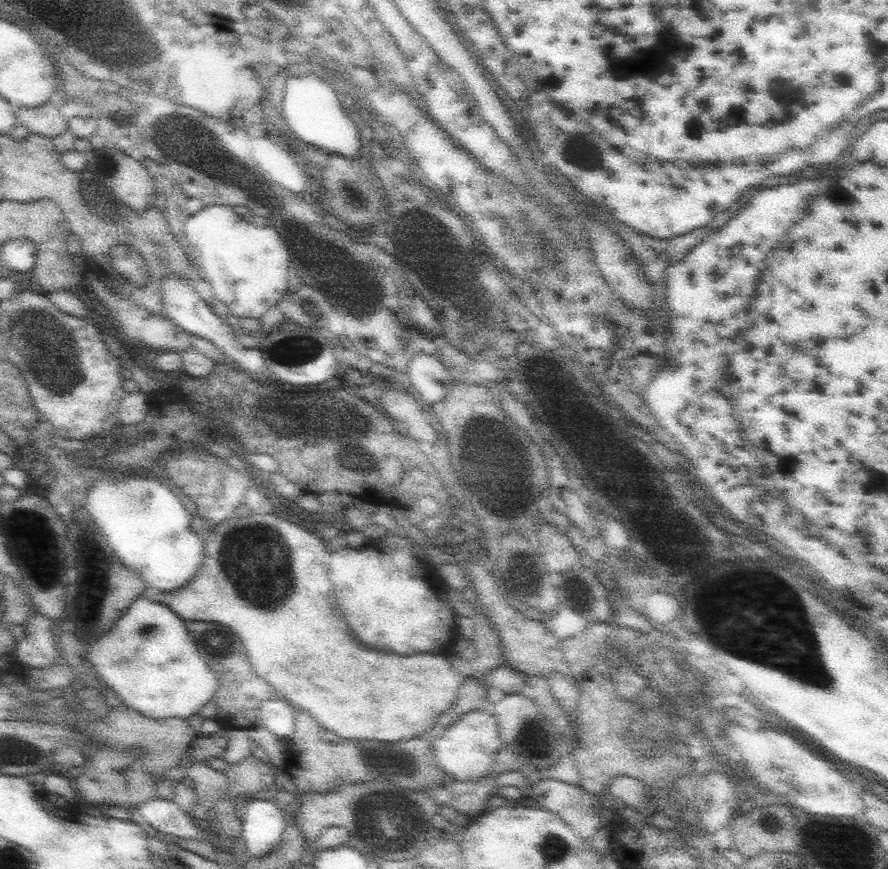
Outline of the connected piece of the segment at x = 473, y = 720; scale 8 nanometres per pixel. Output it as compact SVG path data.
M489 706L481 708L481 710L467 712L461 720L457 720L455 724L451 724L441 734L441 738L437 738L433 742L433 750L435 750L435 758L437 758L439 768L445 774L449 774L451 778L459 780L459 782L471 782L471 784L475 784L475 782L483 780L491 772L493 762L497 758L497 752L501 748L497 726L499 726L499 722L491 714Z

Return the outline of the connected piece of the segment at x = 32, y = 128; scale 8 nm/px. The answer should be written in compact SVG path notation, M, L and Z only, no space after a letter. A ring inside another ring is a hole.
M61 84L51 94L47 104L39 108L23 108L15 112L17 124L25 126L31 134L39 134L39 136L45 136L57 142L57 138L69 130L69 120L65 120L65 116L61 116L59 112L59 104L61 104L59 96L63 96Z

